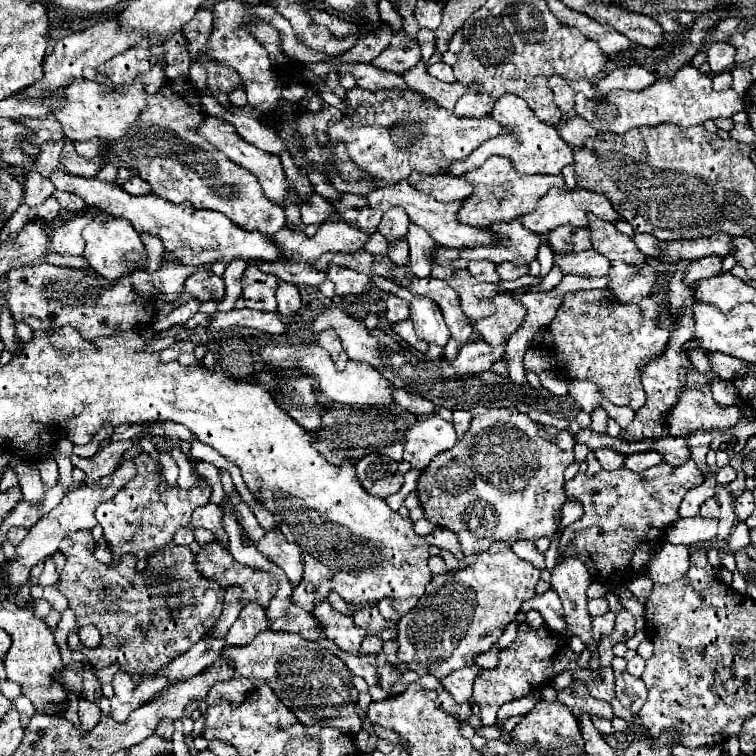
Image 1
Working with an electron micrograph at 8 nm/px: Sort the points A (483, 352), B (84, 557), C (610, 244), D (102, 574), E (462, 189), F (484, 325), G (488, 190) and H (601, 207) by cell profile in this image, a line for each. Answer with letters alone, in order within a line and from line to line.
A
B D
C
E
F
G
H

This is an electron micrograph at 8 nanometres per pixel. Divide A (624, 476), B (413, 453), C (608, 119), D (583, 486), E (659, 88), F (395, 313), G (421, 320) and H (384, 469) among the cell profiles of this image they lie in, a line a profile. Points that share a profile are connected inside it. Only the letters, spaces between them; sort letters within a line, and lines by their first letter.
A D
B
C E
F
G
H

